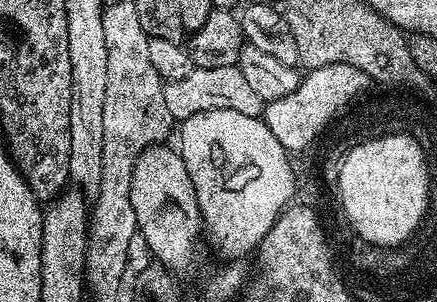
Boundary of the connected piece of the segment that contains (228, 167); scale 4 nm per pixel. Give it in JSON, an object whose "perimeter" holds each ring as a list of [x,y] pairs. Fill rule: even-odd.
{"perimeter":[[[213,109],[191,115],[180,121],[181,144],[179,151],[183,162],[187,162],[187,174],[191,174],[191,182],[195,186],[195,198],[199,202],[201,222],[207,233],[207,240],[213,243],[217,252],[229,258],[241,258],[261,247],[263,238],[267,238],[267,230],[275,226],[275,222],[294,199],[296,180],[293,176],[294,161],[286,149],[267,130],[264,119],[248,117],[236,110]]]}

